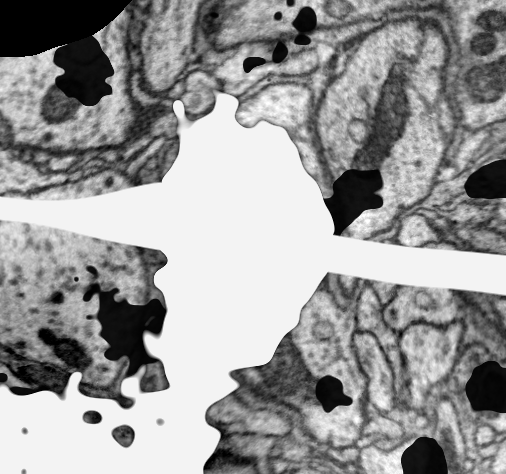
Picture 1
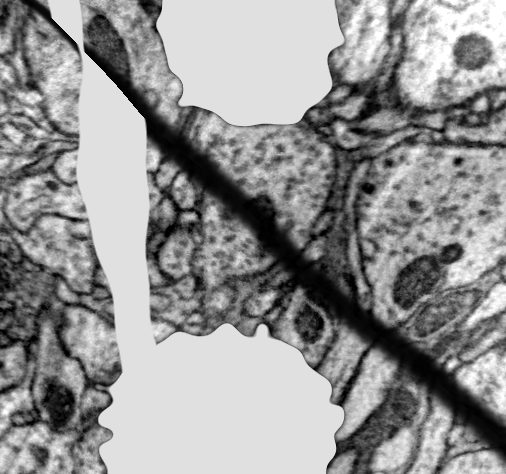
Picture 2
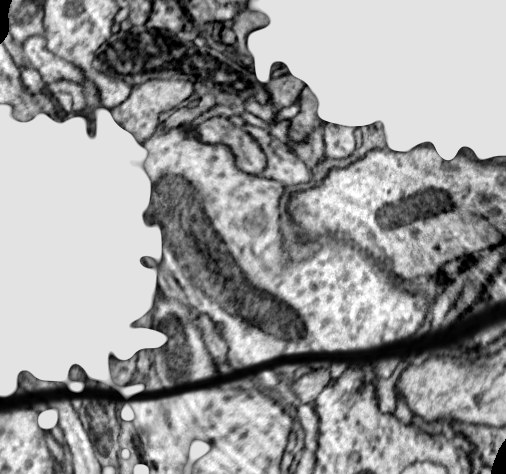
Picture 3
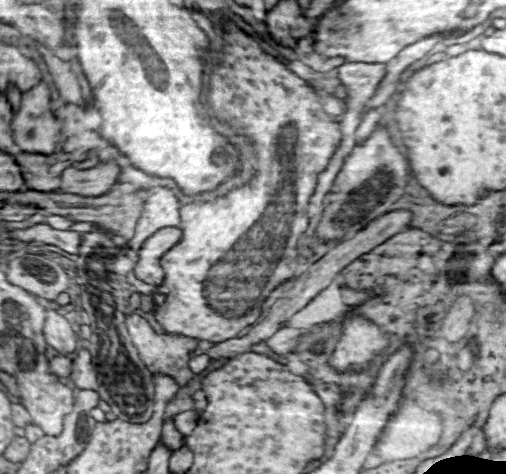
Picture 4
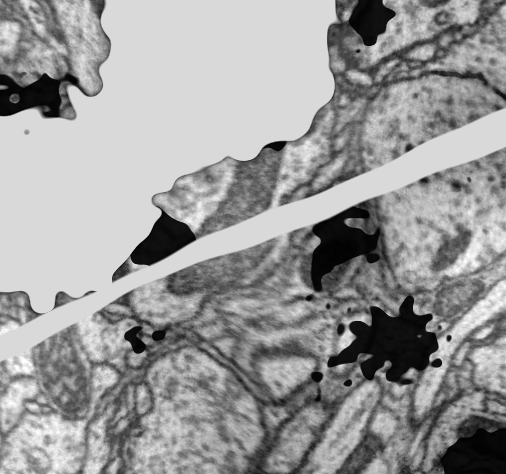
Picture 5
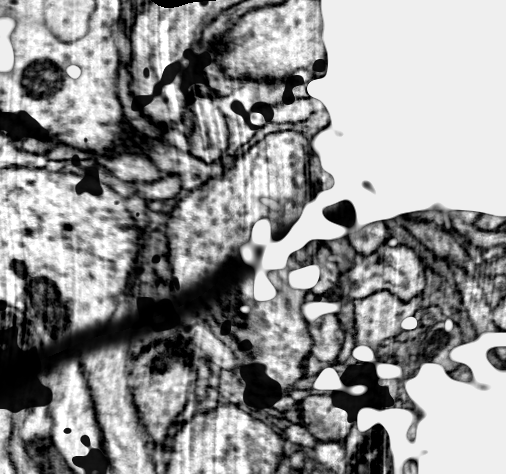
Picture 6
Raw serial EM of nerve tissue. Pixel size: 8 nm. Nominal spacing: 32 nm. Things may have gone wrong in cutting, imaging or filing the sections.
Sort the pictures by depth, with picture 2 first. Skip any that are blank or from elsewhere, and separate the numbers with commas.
2, 6, 1, 5, 3, 4

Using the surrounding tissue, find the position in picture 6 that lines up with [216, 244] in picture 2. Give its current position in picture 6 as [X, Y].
[283, 319]

